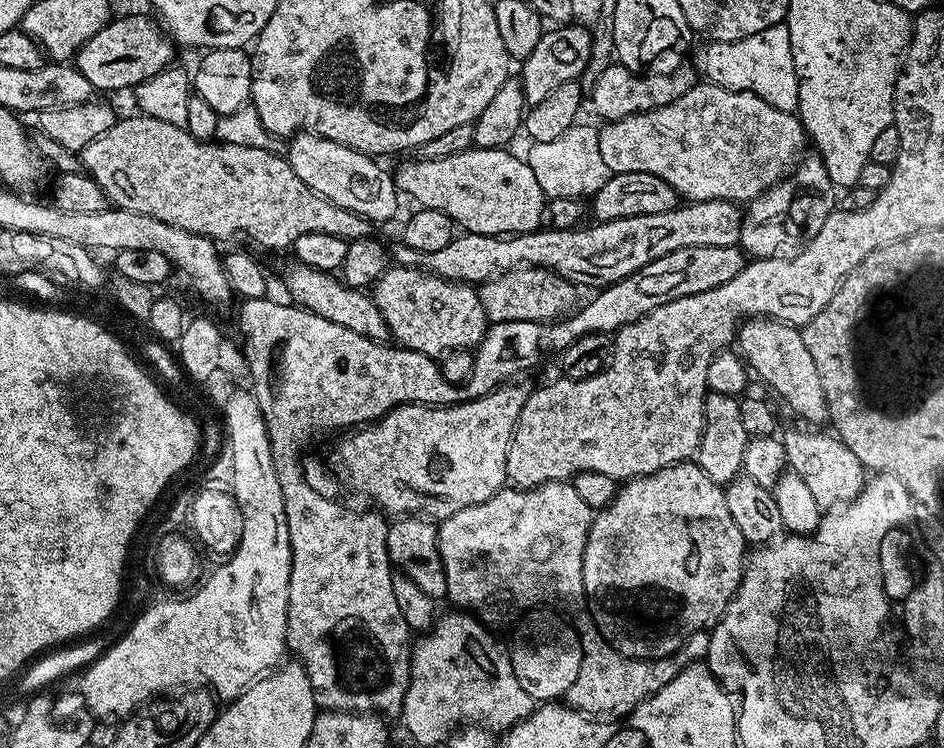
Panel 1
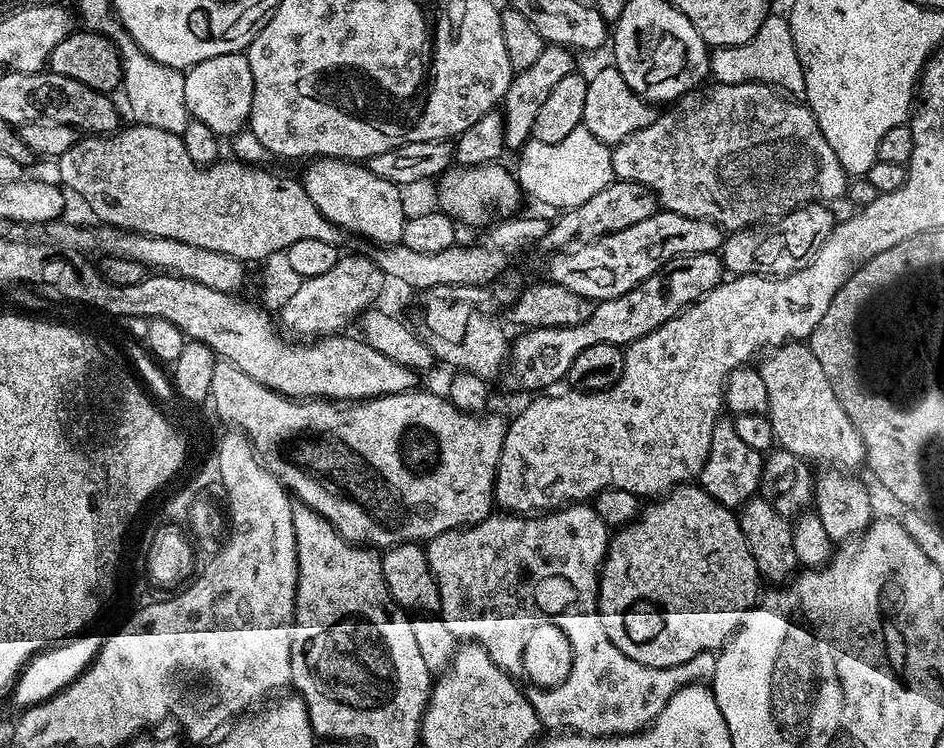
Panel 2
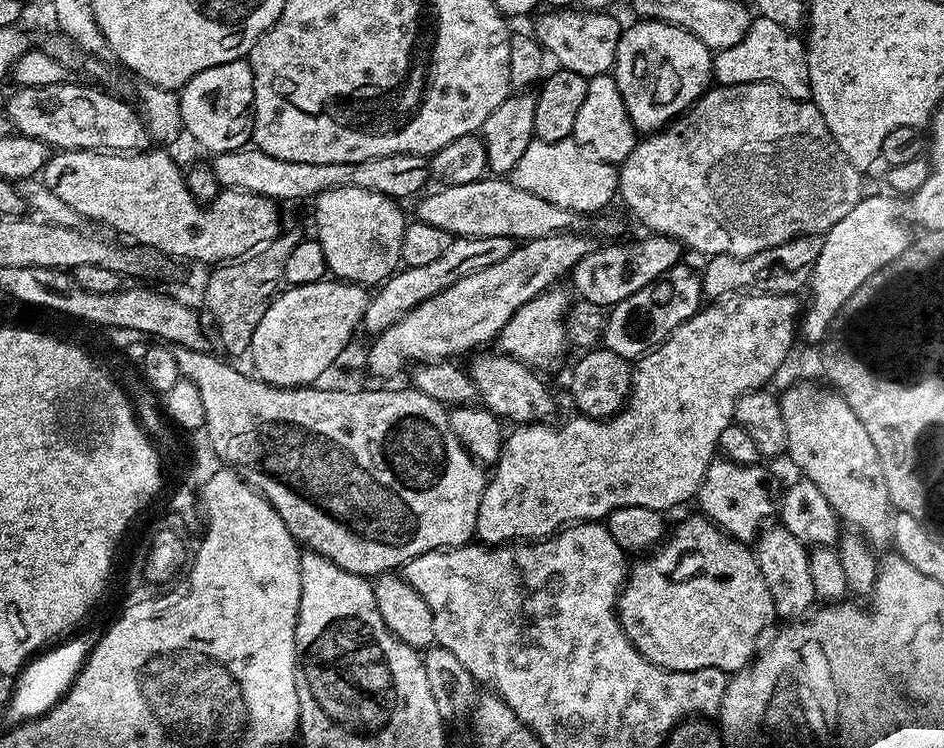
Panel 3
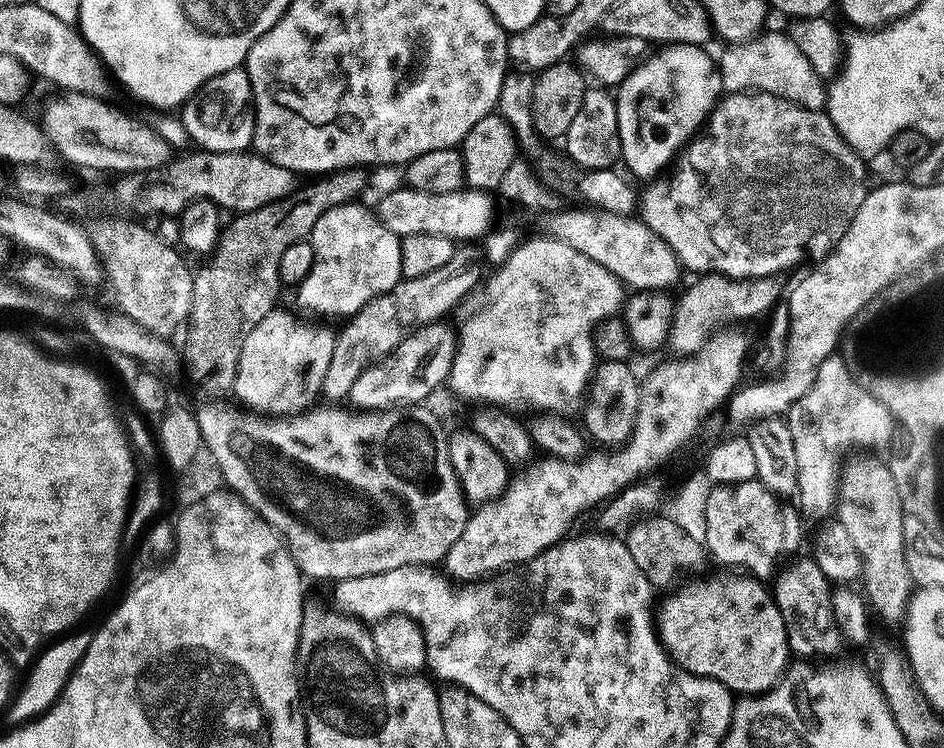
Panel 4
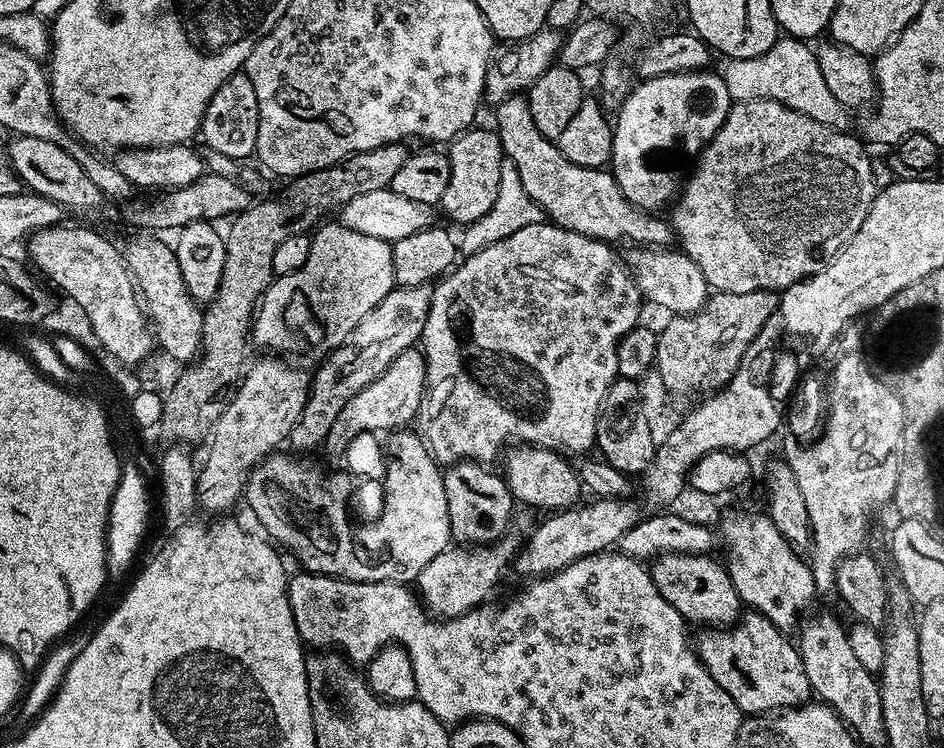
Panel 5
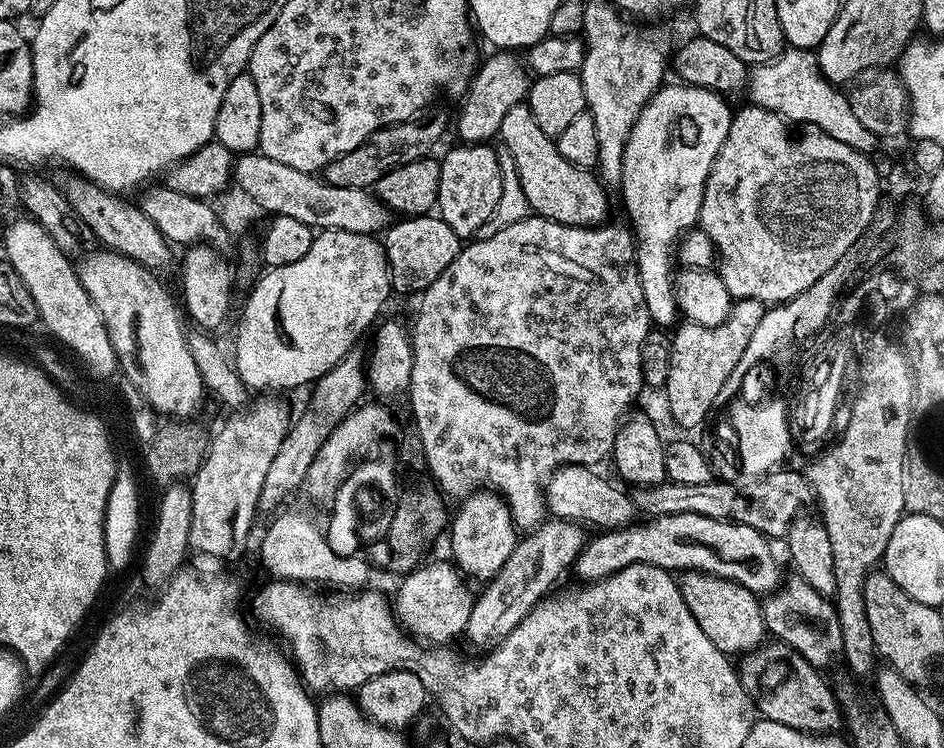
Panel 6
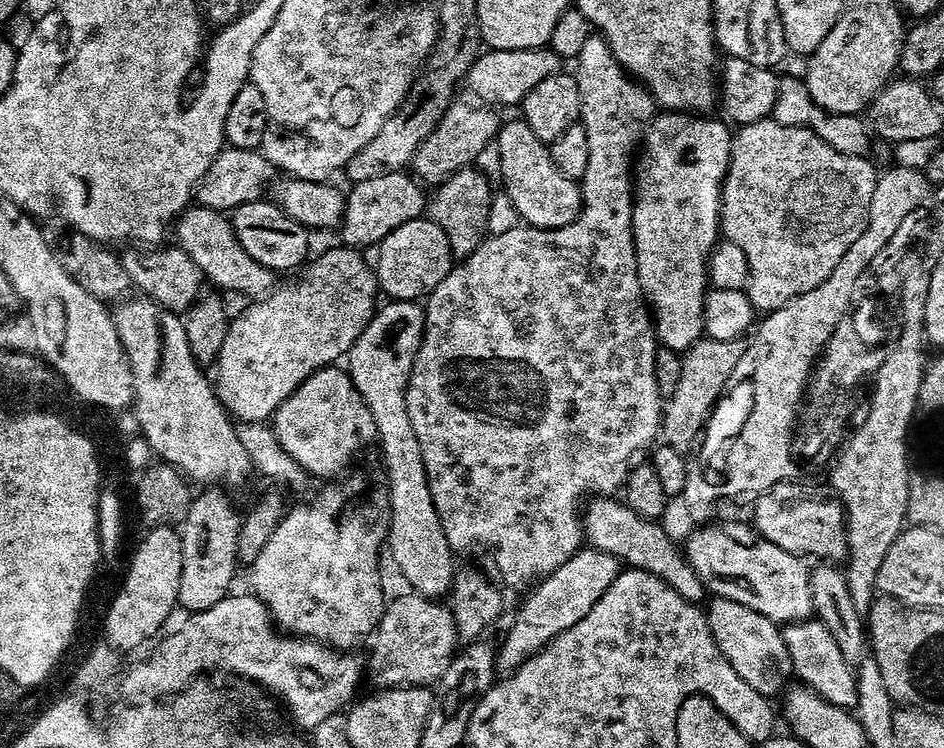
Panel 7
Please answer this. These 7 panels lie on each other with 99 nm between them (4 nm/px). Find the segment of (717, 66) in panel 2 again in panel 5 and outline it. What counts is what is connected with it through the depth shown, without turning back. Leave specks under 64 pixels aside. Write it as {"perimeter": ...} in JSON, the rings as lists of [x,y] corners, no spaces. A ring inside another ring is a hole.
{"perimeter":[[[780,38],[770,50],[766,50],[766,54],[758,54],[758,58],[728,60],[728,69],[722,72],[726,90],[733,101],[777,100],[798,114],[806,114],[806,118],[814,118],[814,122],[822,122],[837,130],[847,129],[849,109],[830,94],[818,68],[816,53],[808,47],[803,40]]]}

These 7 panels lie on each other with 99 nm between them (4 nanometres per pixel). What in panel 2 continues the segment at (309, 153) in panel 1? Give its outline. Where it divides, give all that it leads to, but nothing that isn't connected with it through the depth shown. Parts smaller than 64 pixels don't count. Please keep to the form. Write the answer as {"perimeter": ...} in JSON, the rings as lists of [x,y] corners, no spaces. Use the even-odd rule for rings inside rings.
{"perimeter":[[[316,158],[309,164],[312,165],[302,175],[304,189],[310,194],[310,202],[314,202],[329,222],[345,233],[353,232],[364,240],[373,240],[376,246],[400,243],[405,218],[397,185],[348,158]]]}

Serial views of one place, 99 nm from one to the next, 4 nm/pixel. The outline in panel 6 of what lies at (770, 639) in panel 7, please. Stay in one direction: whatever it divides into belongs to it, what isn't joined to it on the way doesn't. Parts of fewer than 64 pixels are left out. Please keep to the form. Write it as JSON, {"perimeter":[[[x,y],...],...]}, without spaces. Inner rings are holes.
{"perimeter":[[[688,570],[681,576],[684,576],[678,580],[681,597],[698,626],[702,626],[702,634],[710,638],[710,642],[719,652],[733,654],[732,652],[738,651],[739,648],[751,649],[757,643],[755,640],[760,635],[765,635],[766,625],[761,605],[747,588],[706,572]]]}

